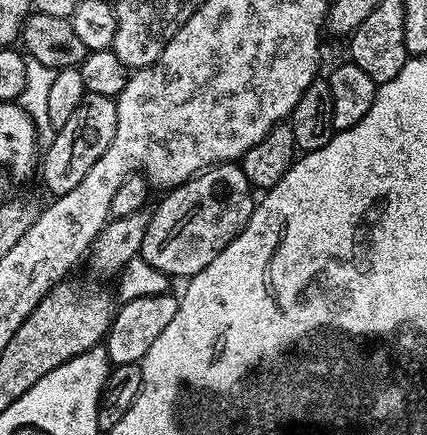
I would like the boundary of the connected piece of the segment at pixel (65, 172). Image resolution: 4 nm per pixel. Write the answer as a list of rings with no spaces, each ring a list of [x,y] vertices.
[[[85,92],[82,103],[78,103],[74,115],[66,122],[66,127],[55,130],[52,142],[42,153],[42,173],[44,169],[44,185],[52,192],[53,198],[66,195],[66,191],[74,191],[78,183],[82,183],[86,171],[106,155],[110,143],[114,143],[114,131],[118,131],[118,111],[113,98],[106,95],[94,95]]]

